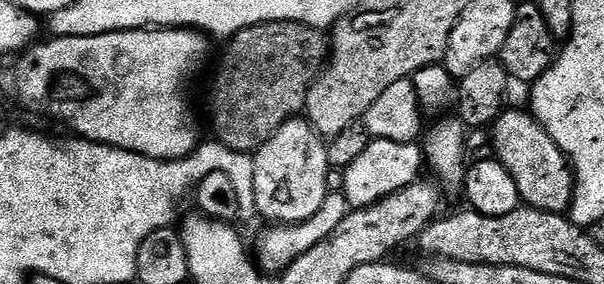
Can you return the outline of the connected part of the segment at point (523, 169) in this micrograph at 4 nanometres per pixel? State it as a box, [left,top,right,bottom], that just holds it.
[492,109,575,213]

